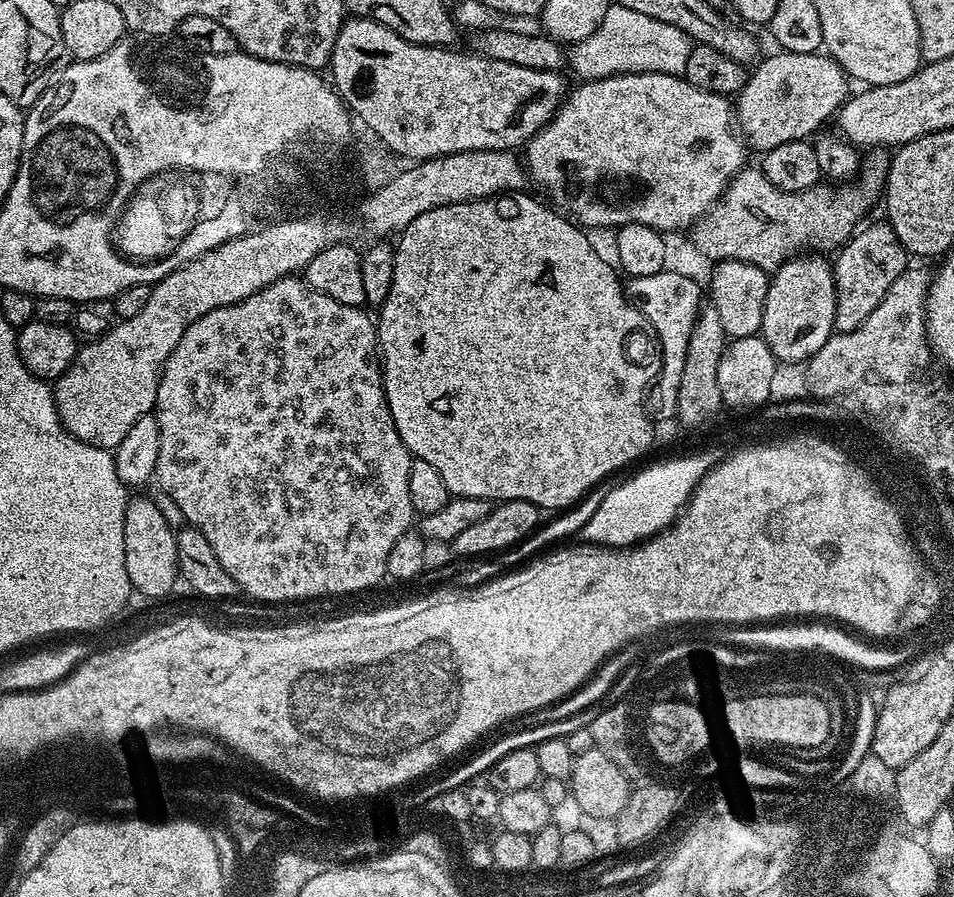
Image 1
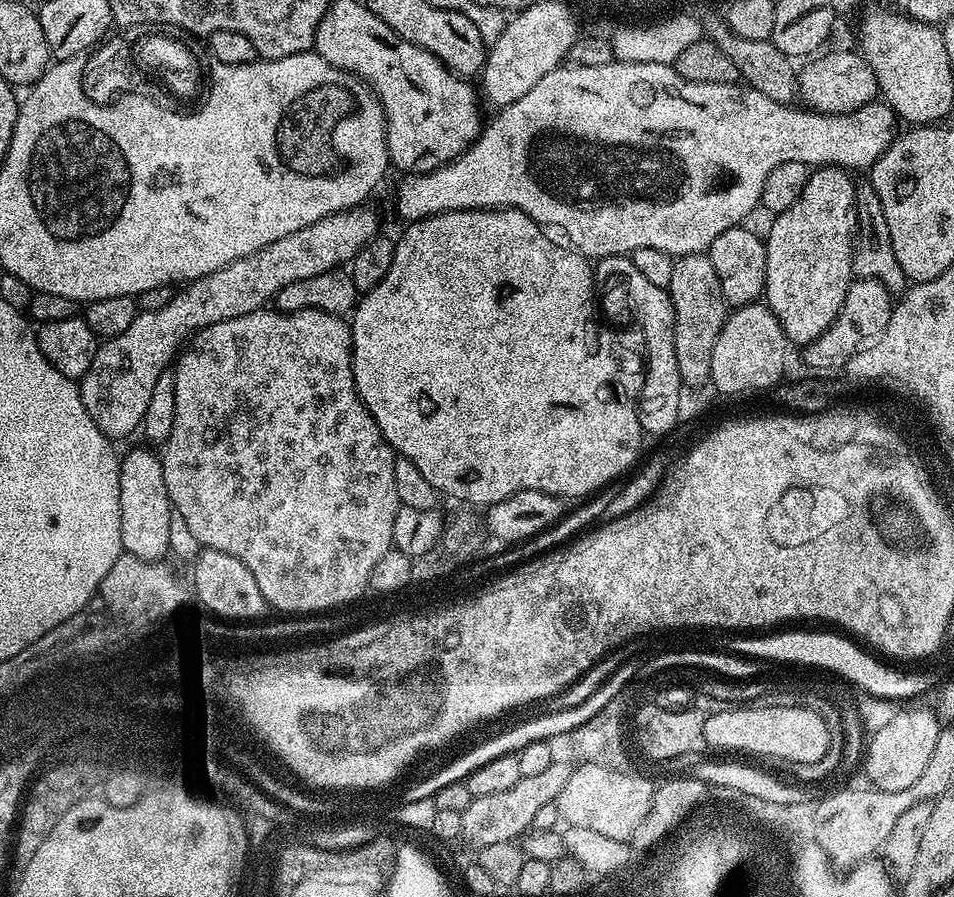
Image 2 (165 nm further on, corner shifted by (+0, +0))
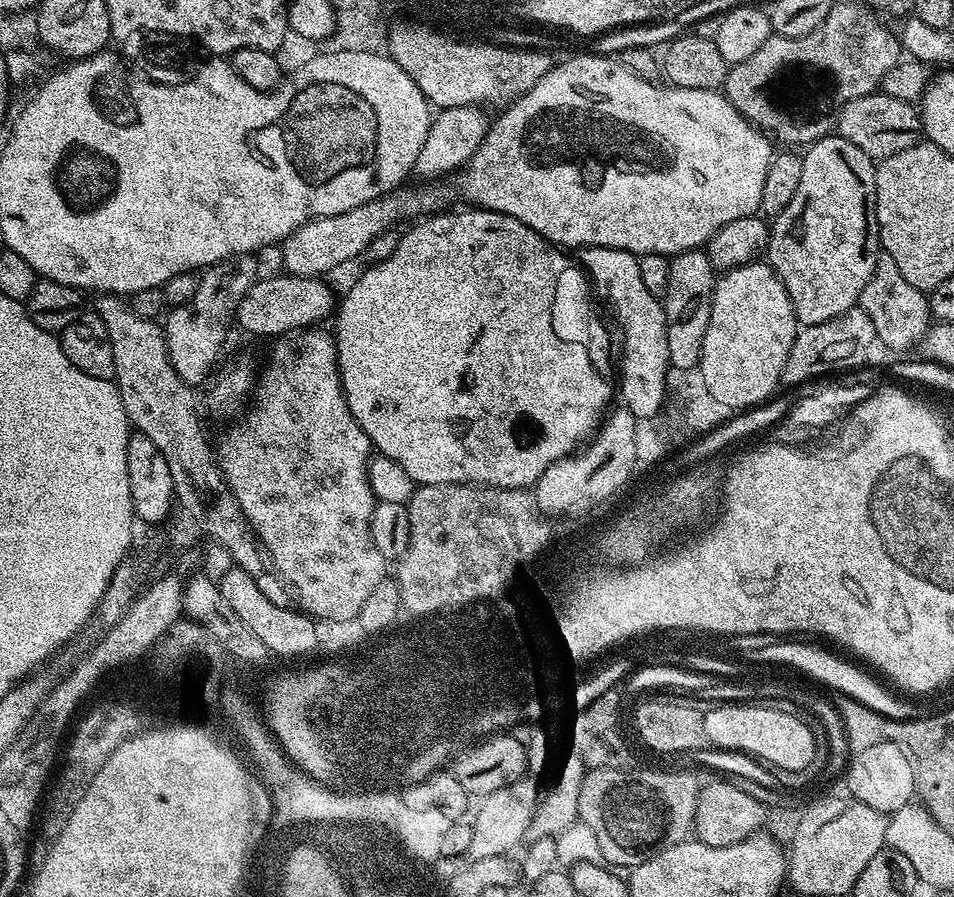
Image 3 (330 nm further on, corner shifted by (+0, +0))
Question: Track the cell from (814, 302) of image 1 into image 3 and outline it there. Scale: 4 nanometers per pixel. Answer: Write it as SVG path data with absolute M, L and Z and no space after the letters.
M837 134L823 136L803 153L802 178L790 206L771 221L766 260L786 286L801 325L826 322L857 307L863 287L875 272L882 253L876 225L876 164L863 150Z

